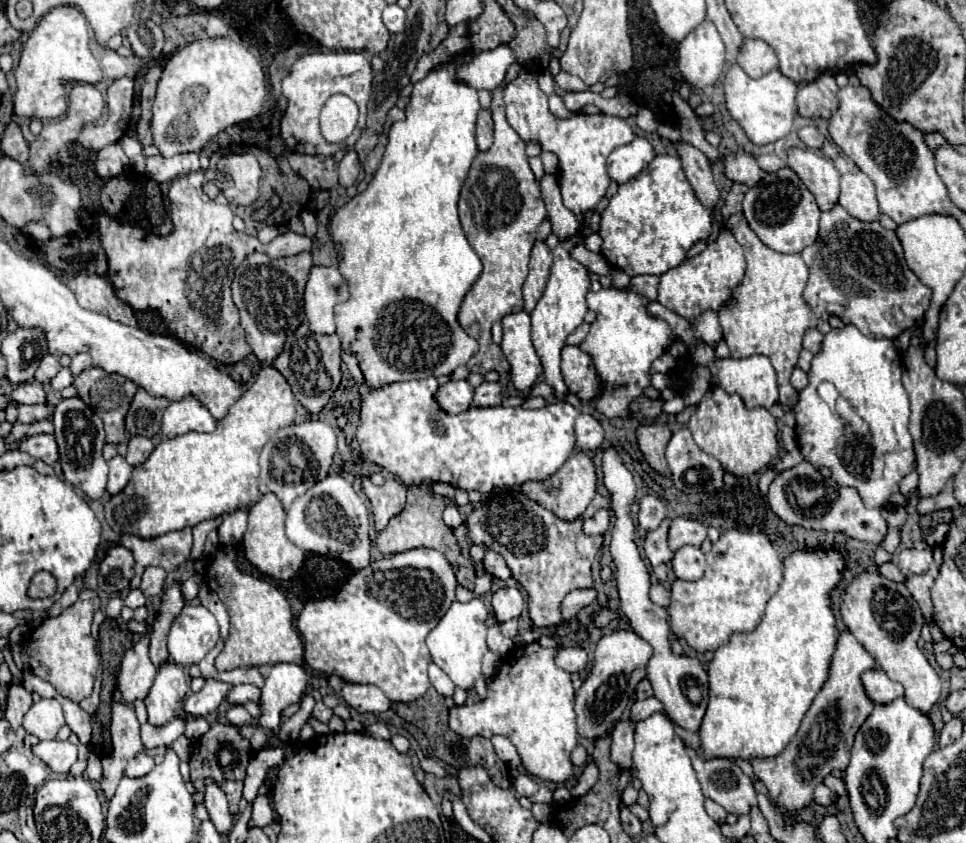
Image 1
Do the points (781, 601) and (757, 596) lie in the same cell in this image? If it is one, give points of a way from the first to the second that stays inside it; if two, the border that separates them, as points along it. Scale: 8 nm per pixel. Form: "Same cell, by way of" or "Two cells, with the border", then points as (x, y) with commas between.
Two cells, with the border (714, 653), (720, 646), (728, 644), (734, 634), (750, 633), (758, 627), (770, 598), (774, 596), (782, 583), (784, 556)

